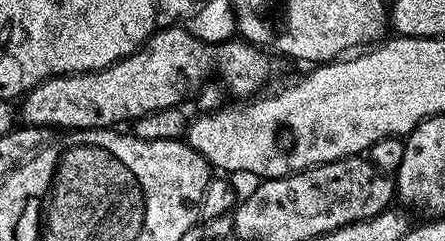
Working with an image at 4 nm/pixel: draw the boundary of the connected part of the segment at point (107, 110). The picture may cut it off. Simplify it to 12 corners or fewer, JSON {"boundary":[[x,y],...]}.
{"boundary":[[163,28],[99,72],[54,76],[22,97],[48,130],[114,129],[182,105],[211,66],[256,95],[266,51]]}

